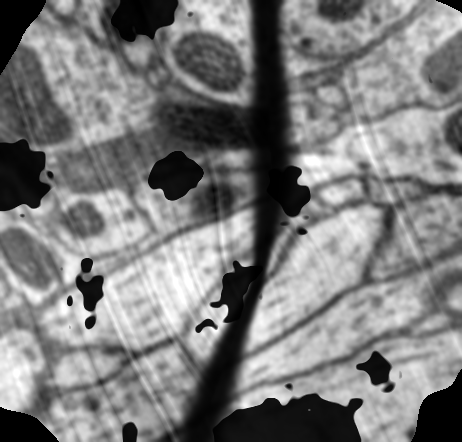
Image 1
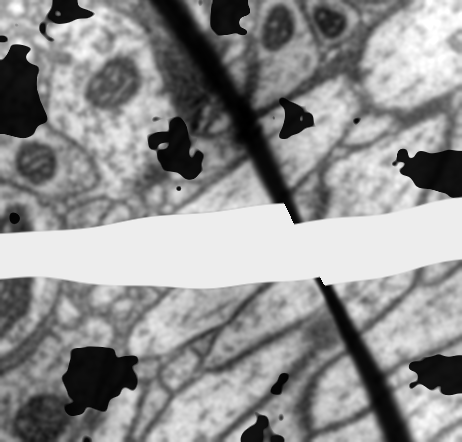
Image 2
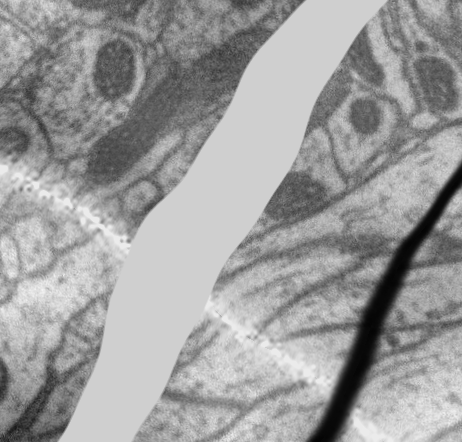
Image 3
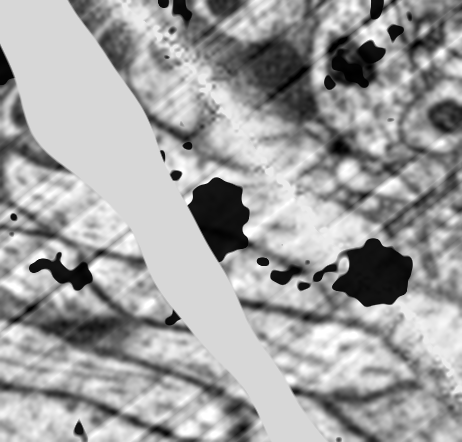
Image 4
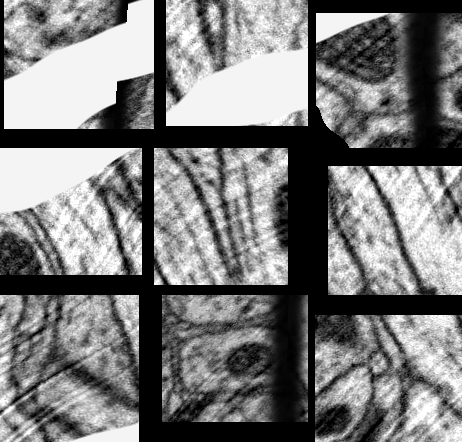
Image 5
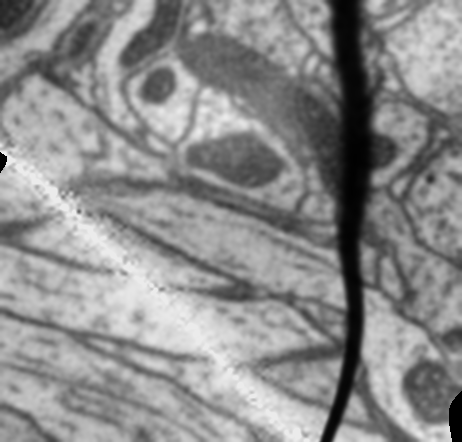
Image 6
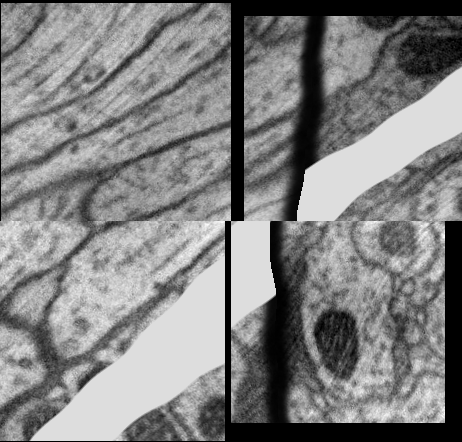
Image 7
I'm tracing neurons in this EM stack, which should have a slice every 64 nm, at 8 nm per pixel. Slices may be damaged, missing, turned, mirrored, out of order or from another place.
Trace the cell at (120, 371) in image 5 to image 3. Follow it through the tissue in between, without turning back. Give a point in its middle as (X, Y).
(166, 424)

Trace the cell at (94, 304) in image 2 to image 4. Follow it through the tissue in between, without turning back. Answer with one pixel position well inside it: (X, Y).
(388, 185)

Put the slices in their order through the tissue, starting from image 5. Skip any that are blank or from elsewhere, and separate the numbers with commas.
5, 6, 3, 1, 7, 4, 2

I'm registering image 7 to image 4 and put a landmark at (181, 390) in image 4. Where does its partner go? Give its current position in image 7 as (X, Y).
(169, 74)

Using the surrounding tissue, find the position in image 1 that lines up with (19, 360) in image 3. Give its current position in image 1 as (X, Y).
(433, 152)

